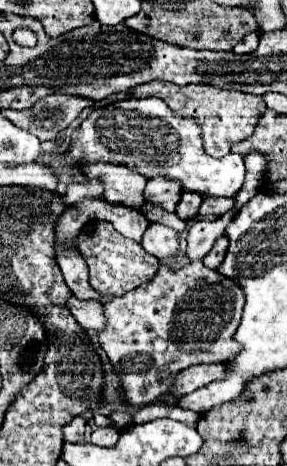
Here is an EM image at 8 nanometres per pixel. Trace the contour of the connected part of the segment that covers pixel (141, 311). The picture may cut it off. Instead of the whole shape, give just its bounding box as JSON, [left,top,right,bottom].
[98,223,244,407]

